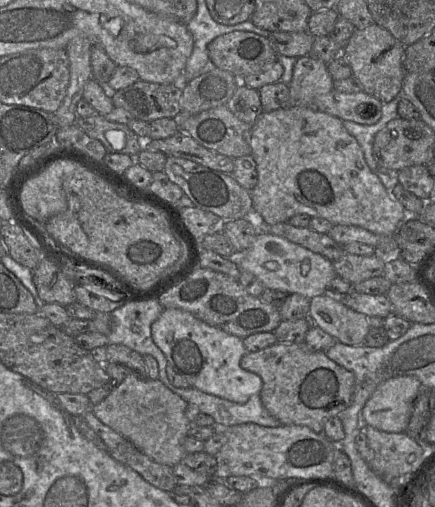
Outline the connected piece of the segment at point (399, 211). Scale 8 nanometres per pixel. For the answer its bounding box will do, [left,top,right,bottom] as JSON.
[250,106,408,235]

